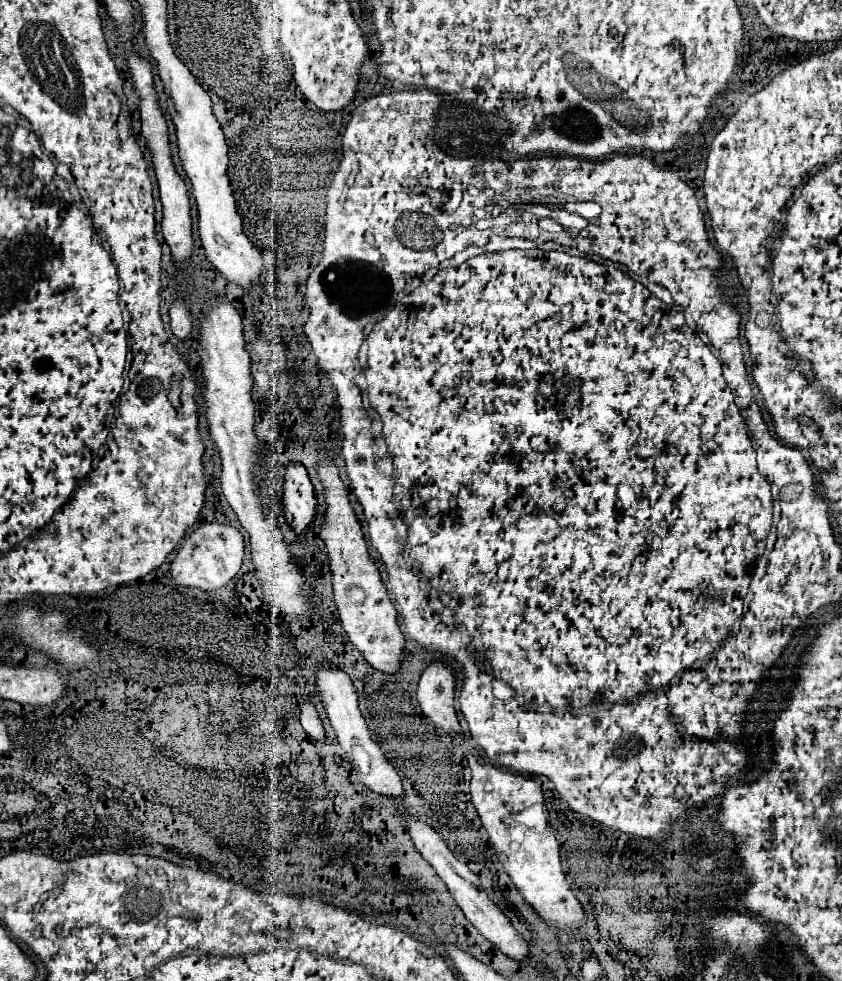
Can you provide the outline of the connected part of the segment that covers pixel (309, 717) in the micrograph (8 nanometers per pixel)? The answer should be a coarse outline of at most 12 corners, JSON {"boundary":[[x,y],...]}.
{"boundary":[[313,704],[301,710],[301,726],[313,740],[325,740]]}

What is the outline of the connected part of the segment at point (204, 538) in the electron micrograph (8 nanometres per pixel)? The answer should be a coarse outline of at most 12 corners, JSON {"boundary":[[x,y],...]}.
{"boundary":[[201,524],[169,572],[199,590],[225,586],[241,568],[243,536]]}

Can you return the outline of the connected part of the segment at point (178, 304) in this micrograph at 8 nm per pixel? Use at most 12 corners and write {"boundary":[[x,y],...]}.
{"boundary":[[183,300],[171,304],[171,330],[183,340],[193,316]]}

